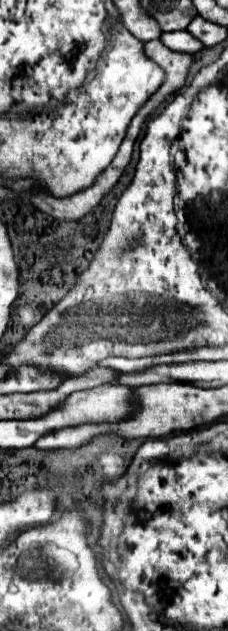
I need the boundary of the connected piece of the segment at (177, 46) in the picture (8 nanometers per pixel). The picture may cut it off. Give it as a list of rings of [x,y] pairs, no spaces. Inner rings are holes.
[[[180,30],[180,32],[168,32],[168,34],[162,34],[160,36],[160,42],[164,46],[168,46],[170,50],[176,50],[176,52],[186,52],[186,54],[194,54],[198,50],[202,50],[202,42],[194,40],[186,30]]]

